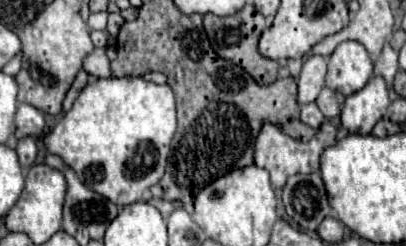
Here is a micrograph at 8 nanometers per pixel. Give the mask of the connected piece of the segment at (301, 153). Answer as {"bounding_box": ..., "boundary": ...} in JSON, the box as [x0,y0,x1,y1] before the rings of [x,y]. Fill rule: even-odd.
{"bounding_box":[255,120,337,188],"boundary":[[[325,120],[321,124],[321,128],[317,130],[317,134],[309,142],[303,144],[303,142],[297,142],[297,140],[285,136],[277,126],[263,124],[263,128],[255,140],[255,164],[269,172],[273,188],[283,188],[287,178],[301,172],[301,168],[303,168],[303,172],[317,172],[319,170],[319,156],[327,144],[335,142],[335,134],[337,134],[337,128]]]}

